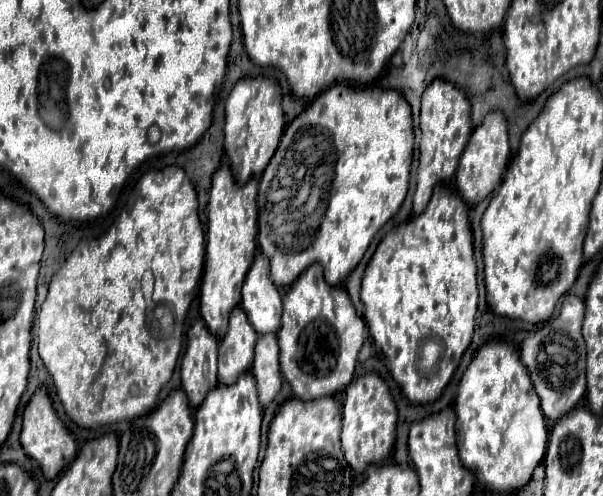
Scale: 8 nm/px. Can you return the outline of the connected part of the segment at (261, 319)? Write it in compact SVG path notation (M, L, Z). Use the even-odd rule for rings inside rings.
M258 253L242 287L242 309L258 335L278 333L282 295L268 277L268 259Z

